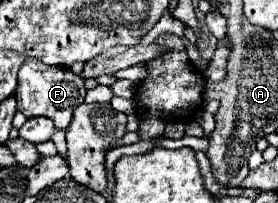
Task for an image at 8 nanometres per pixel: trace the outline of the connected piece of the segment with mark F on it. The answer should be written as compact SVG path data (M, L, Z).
M28 59L20 67L18 73L18 87L16 87L16 101L18 101L18 111L24 113L28 119L30 117L48 117L52 119L56 129L66 129L72 111L84 103L84 79L80 75L74 75L68 67L48 67L42 61Z

